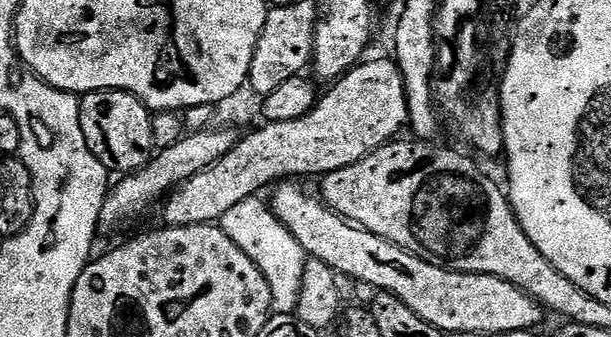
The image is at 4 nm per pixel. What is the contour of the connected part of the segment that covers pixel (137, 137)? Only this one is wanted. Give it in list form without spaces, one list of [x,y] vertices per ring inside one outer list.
[[[95,90],[81,95],[78,107],[84,140],[106,170],[125,176],[149,164],[156,153],[152,140],[152,112],[136,95],[126,90]]]

